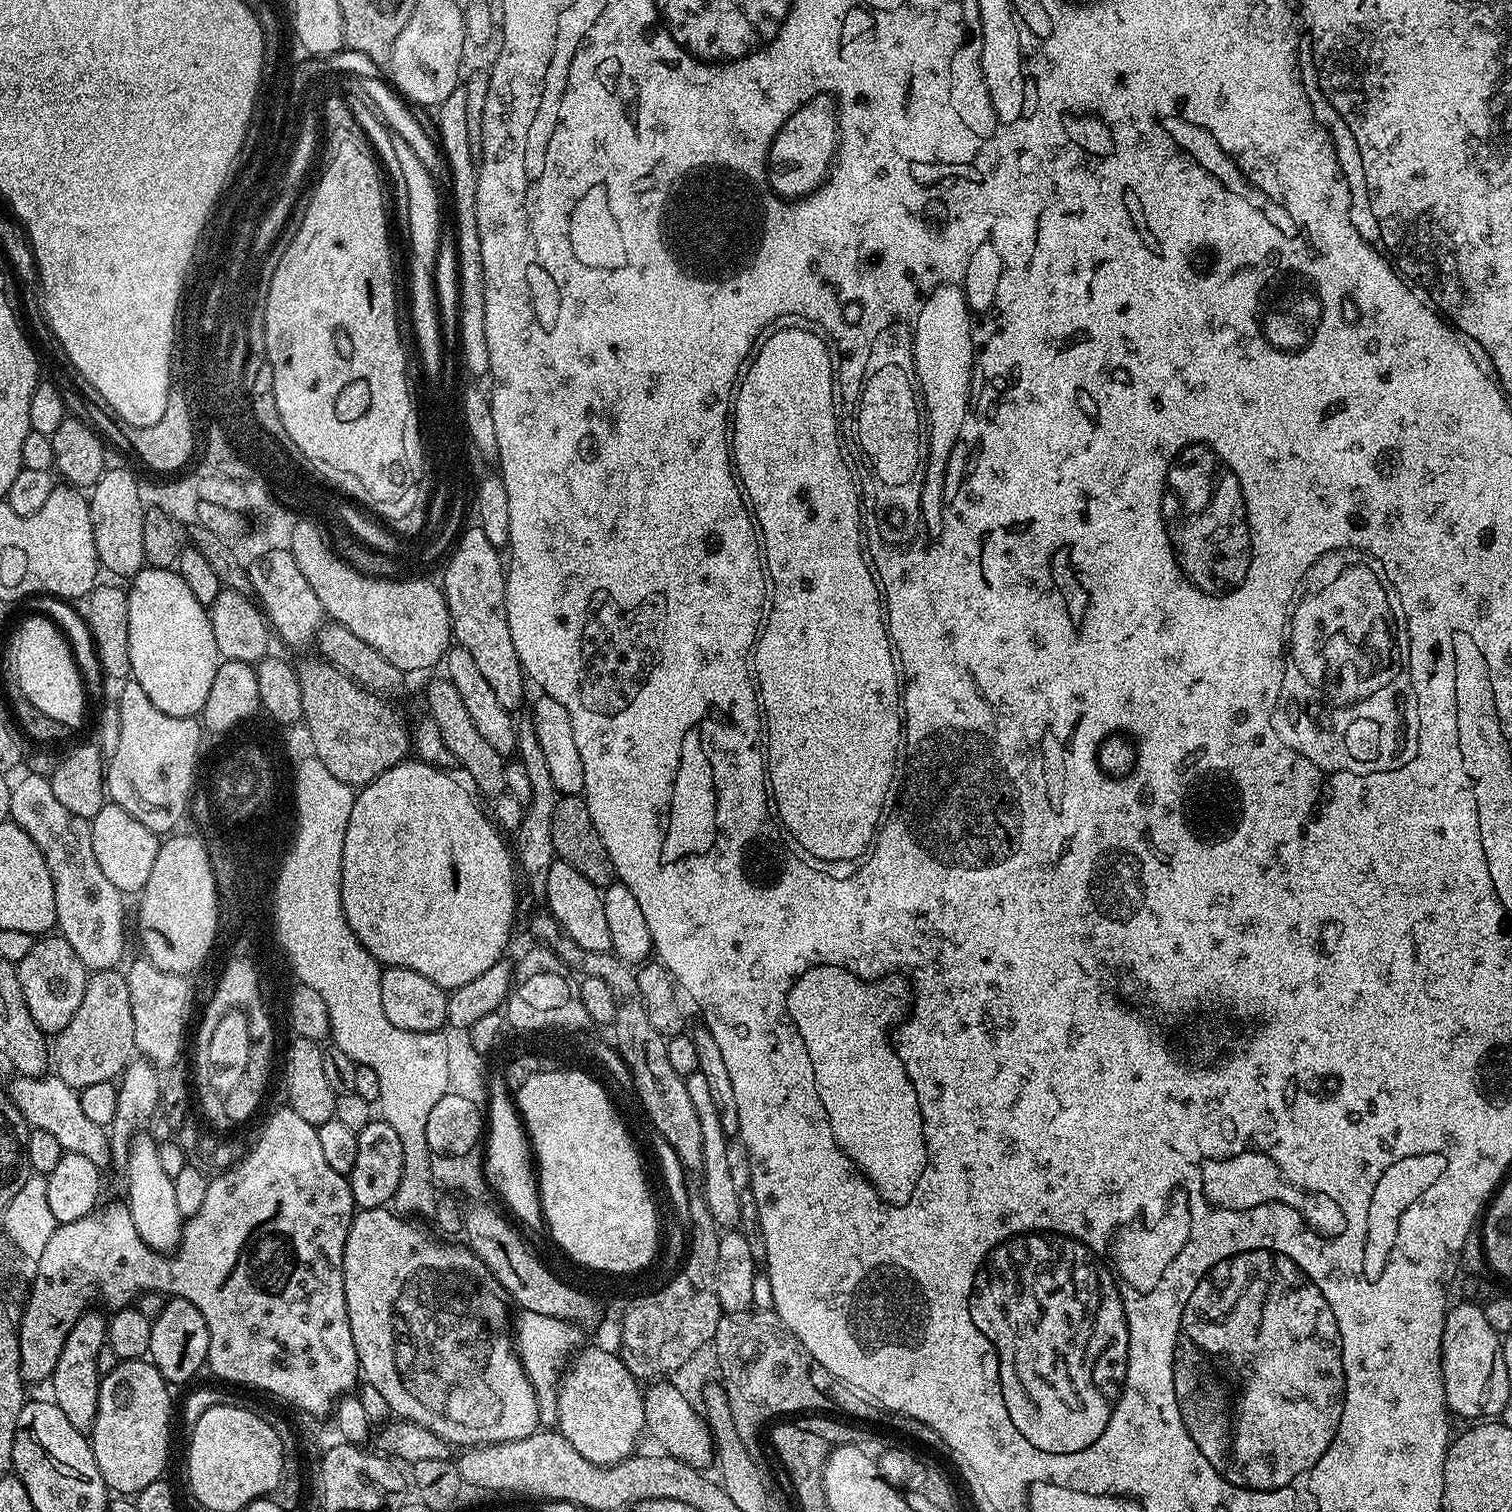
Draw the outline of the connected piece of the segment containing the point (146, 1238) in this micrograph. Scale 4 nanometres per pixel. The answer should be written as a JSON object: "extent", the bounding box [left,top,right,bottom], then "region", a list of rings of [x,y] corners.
{"extent":[122,1131,182,1253],"region":[[[137,1131],[136,1135],[132,1137],[128,1147],[128,1161],[122,1166],[122,1172],[124,1172],[125,1182],[128,1183],[126,1203],[130,1210],[130,1218],[134,1218],[134,1230],[138,1230],[138,1238],[142,1238],[142,1242],[146,1242],[146,1246],[150,1246],[156,1252],[171,1253],[180,1242],[182,1217],[178,1214],[172,1177],[170,1174],[166,1174],[165,1169],[158,1162],[158,1144],[154,1142],[154,1138],[148,1136],[147,1131]]]}

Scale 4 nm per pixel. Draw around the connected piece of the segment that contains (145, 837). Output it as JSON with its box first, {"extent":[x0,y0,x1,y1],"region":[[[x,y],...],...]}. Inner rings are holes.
{"extent":[90,802,162,894],"region":[[[106,802],[102,810],[90,822],[92,825],[92,841],[94,842],[94,858],[98,858],[98,866],[102,866],[102,874],[125,894],[139,894],[146,886],[146,878],[150,878],[150,870],[154,870],[154,858],[158,858],[162,840],[138,818],[126,814],[122,806]]]}

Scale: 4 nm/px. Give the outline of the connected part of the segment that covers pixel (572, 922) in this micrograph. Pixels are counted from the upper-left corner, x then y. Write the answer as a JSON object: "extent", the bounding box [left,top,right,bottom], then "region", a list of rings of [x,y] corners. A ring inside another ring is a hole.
{"extent":[543,858,612,952],"region":[[[559,858],[553,861],[546,874],[543,899],[548,900],[547,911],[560,924],[562,931],[584,950],[612,952],[610,922],[606,922],[606,906],[601,889],[586,882],[586,878],[582,878],[582,874],[574,870],[574,866]]]}

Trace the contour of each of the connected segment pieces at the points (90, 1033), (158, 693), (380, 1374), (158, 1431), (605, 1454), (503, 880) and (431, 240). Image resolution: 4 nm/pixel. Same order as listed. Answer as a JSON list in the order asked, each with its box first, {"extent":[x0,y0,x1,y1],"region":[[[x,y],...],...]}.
[{"extent":[50,968,136,1090],"region":[[[107,968],[101,972],[92,972],[86,982],[86,994],[82,994],[82,1002],[78,1010],[74,1010],[74,1018],[66,1022],[66,1026],[55,1033],[50,1044],[50,1064],[55,1075],[62,1078],[77,1090],[86,1086],[94,1086],[98,1082],[115,1081],[123,1073],[136,1052],[134,1042],[134,1010],[130,1010],[130,986],[127,975],[116,968]]]},{"extent":[127,568,222,717],"region":[[[141,568],[137,576],[131,577],[127,585],[128,625],[130,626],[130,666],[131,679],[146,690],[150,702],[162,710],[162,714],[171,716],[199,717],[210,695],[210,685],[222,659],[218,642],[214,642],[214,630],[209,609],[190,591],[190,586],[180,576],[179,571],[171,568]]]},{"extent":[344,1207,542,1446],"region":[[[387,1207],[366,1208],[353,1215],[344,1251],[344,1289],[346,1310],[350,1314],[350,1334],[354,1334],[354,1350],[358,1354],[363,1379],[370,1386],[374,1386],[374,1390],[378,1390],[382,1398],[386,1398],[386,1406],[393,1417],[409,1420],[418,1426],[426,1426],[426,1430],[438,1434],[438,1438],[442,1438],[450,1446],[498,1444],[507,1440],[526,1438],[539,1429],[542,1423],[535,1388],[527,1377],[514,1343],[514,1324],[511,1319],[508,1321],[509,1295],[496,1281],[491,1270],[472,1253],[470,1247],[463,1243],[442,1244],[434,1237],[427,1236],[416,1224],[419,1223]]]},{"extent":[90,1359,172,1498],"region":[[[147,1359],[142,1360],[126,1360],[117,1363],[114,1370],[110,1370],[110,1374],[106,1374],[100,1381],[100,1393],[98,1394],[98,1414],[94,1418],[90,1429],[90,1443],[92,1445],[92,1453],[94,1454],[94,1462],[98,1466],[98,1470],[102,1474],[102,1478],[106,1482],[109,1493],[119,1494],[124,1498],[135,1497],[137,1492],[146,1490],[146,1486],[150,1486],[150,1482],[161,1479],[165,1475],[164,1467],[168,1464],[168,1443],[172,1440],[172,1396],[170,1393],[170,1385],[168,1381],[162,1378],[162,1374]]]},{"extent":[557,1347,644,1465],"region":[[[581,1347],[571,1357],[570,1363],[563,1369],[557,1392],[558,1431],[578,1450],[579,1454],[590,1462],[600,1465],[612,1465],[633,1455],[637,1451],[636,1439],[644,1427],[644,1393],[638,1380],[632,1376],[619,1355],[607,1352],[604,1348]]]},{"extent":[342,758,516,990],"region":[[[409,758],[403,764],[394,766],[390,770],[386,770],[378,778],[374,778],[369,784],[365,784],[363,788],[356,792],[356,801],[354,802],[354,810],[350,810],[350,822],[346,826],[346,842],[342,846],[342,910],[346,914],[346,922],[350,926],[350,930],[354,930],[354,934],[358,938],[358,942],[362,942],[362,946],[373,956],[377,964],[393,968],[394,966],[402,966],[406,970],[415,970],[417,974],[422,974],[426,978],[430,978],[430,982],[434,982],[438,987],[445,990],[451,990],[458,986],[466,986],[466,982],[474,982],[474,978],[478,978],[478,974],[486,974],[486,970],[490,970],[490,966],[494,966],[505,955],[504,947],[508,944],[508,939],[512,936],[512,919],[516,916],[516,880],[512,877],[512,868],[514,872],[514,856],[504,845],[505,837],[498,831],[495,823],[472,801],[473,793],[463,788],[454,778],[455,775],[449,774],[447,771],[441,771],[439,768],[432,767],[428,764],[421,763],[416,758]]]},{"extent":[390,135,440,312],"region":[[[396,135],[390,138],[400,165],[404,164],[402,179],[406,182],[406,198],[410,210],[410,226],[406,229],[408,236],[407,255],[416,257],[416,308],[428,312],[428,300],[438,296],[438,289],[432,285],[432,267],[436,264],[436,251],[440,248],[440,192],[436,189],[437,181],[432,178],[426,167],[416,164],[418,158],[414,151],[408,152],[409,143]]]}]

